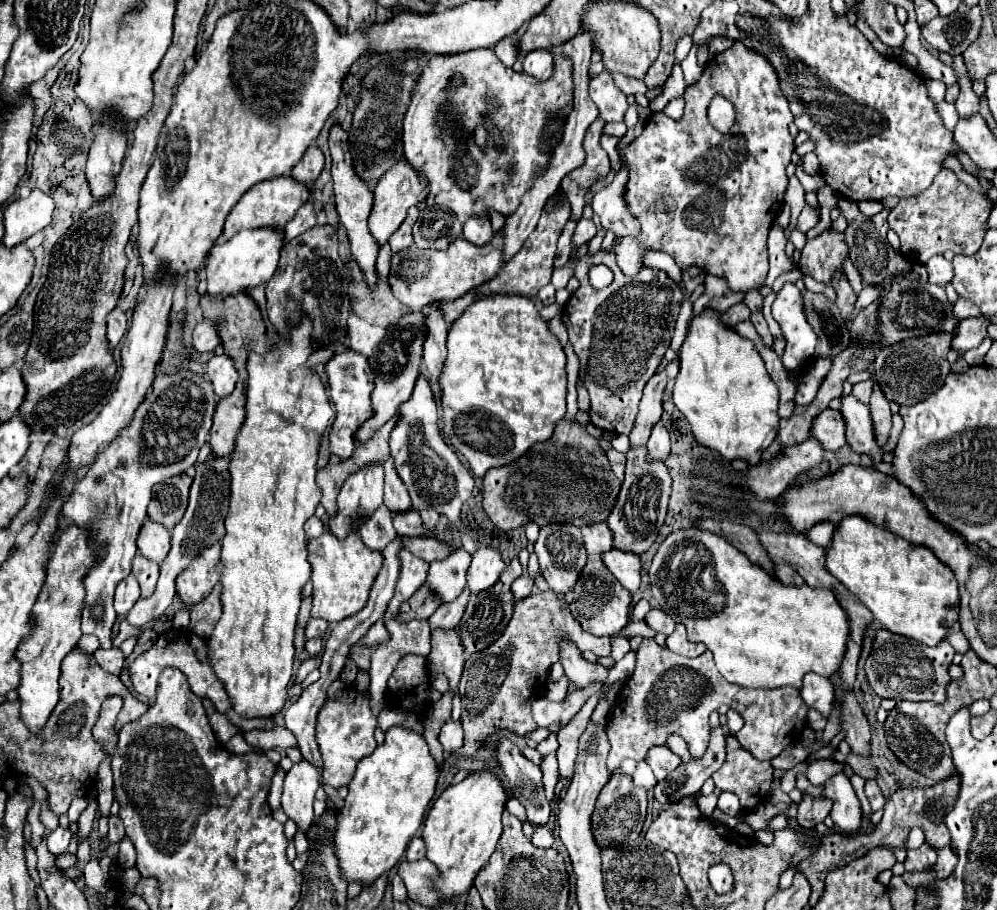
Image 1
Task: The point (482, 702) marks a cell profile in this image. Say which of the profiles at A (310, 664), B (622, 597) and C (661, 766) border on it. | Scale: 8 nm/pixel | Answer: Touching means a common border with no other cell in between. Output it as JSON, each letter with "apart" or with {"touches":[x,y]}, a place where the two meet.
{"A":"apart","B":{"touches":[583,627]},"C":"apart"}

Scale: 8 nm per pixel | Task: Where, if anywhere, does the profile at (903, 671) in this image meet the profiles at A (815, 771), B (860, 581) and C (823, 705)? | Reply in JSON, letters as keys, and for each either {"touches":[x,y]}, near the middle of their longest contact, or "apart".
{"A":"apart","B":{"touches":[911,638]},"C":"apart"}

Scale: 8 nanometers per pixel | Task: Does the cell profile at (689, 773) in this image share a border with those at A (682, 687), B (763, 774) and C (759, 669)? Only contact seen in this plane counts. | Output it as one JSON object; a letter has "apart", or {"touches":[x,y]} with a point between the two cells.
{"A":{"touches":[702,754]},"B":{"touches":[725,757]},"C":"apart"}

